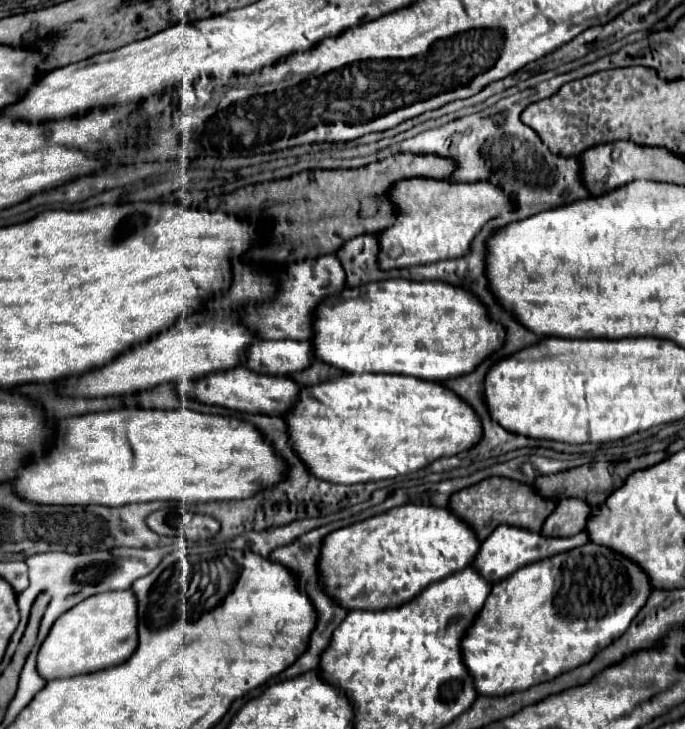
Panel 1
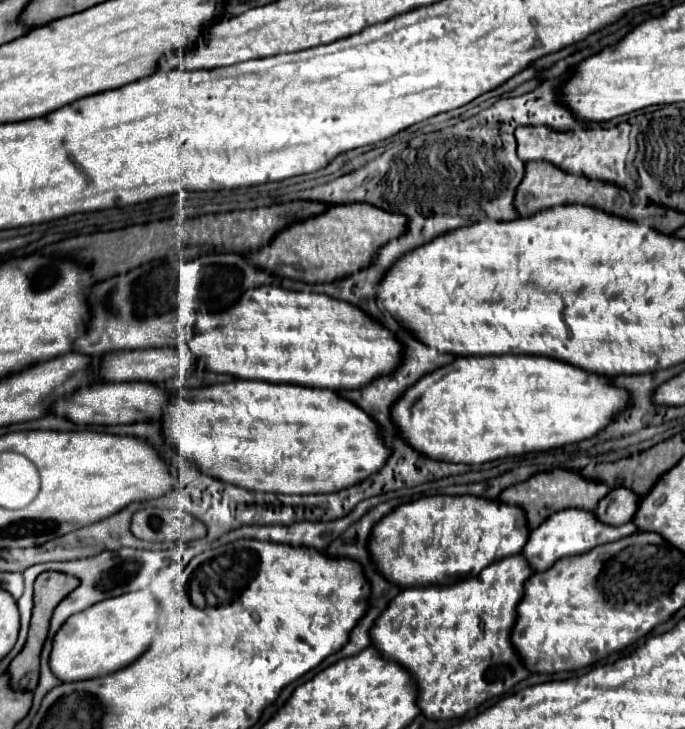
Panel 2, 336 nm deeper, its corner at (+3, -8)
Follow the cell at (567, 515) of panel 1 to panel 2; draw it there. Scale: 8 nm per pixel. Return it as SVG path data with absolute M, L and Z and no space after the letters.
M626 488L610 490L592 510L596 520L608 526L620 526L632 520L638 506L638 496Z

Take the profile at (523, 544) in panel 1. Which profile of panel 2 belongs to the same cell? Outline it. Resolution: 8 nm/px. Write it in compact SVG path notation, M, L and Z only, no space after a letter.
M574 510L554 512L536 530L530 532L528 542L520 554L526 558L526 562L530 564L530 568L534 572L544 572L546 568L550 568L560 558L586 554L600 544L608 544L608 542L620 540L622 536L630 536L630 532L636 532L636 526L632 522L622 524L622 526L606 526L606 524L596 522L592 512L574 512Z

